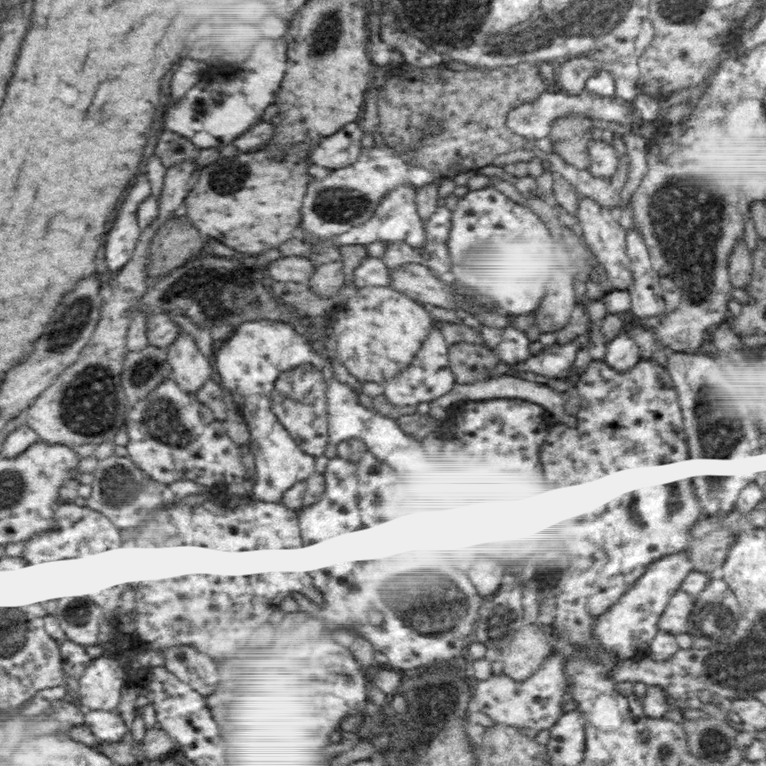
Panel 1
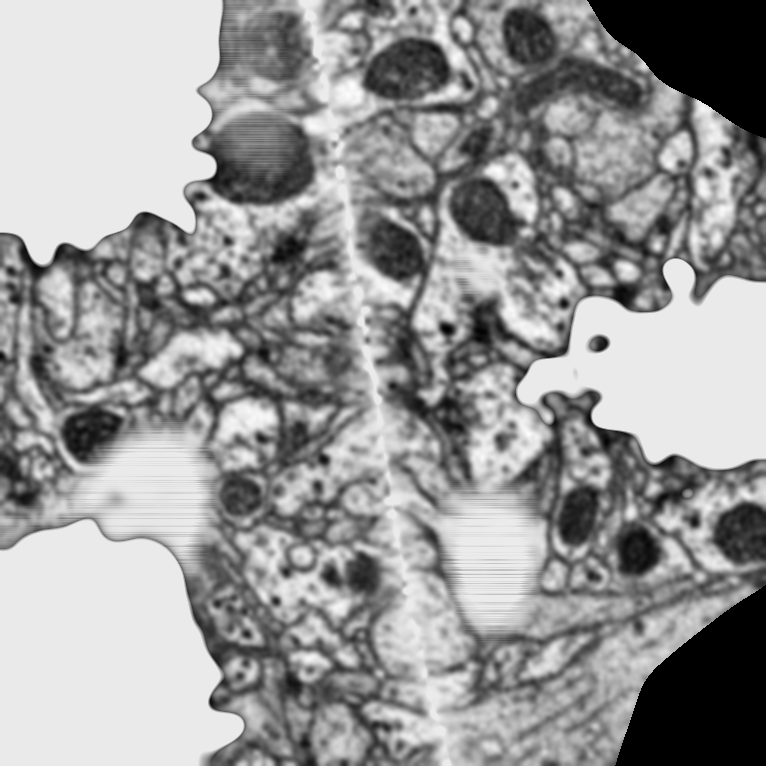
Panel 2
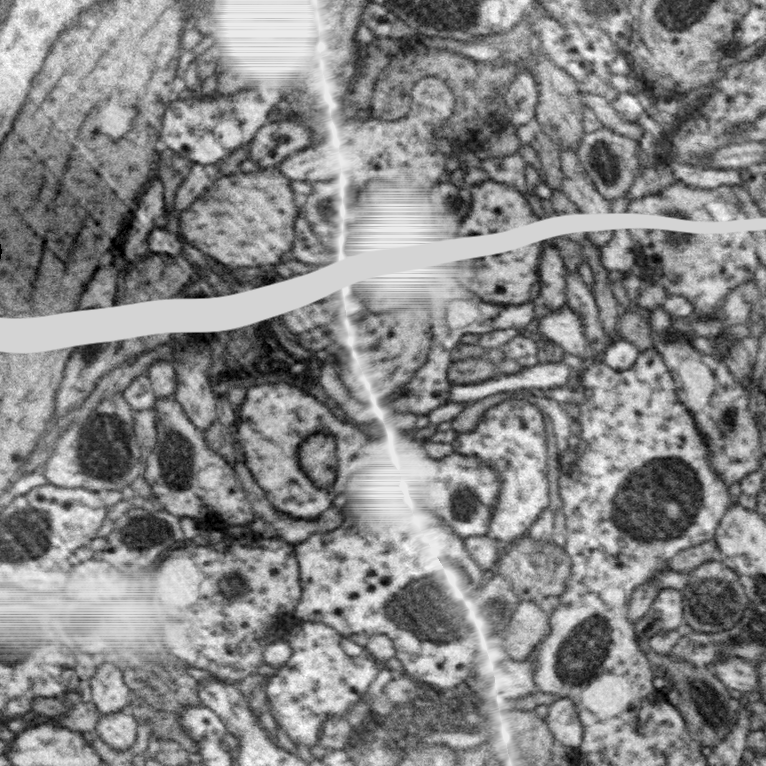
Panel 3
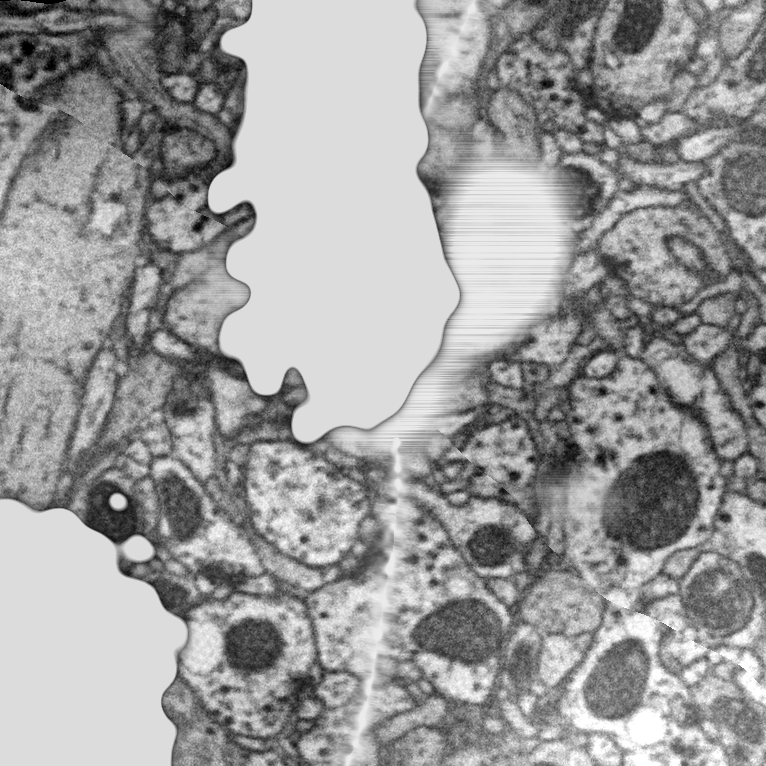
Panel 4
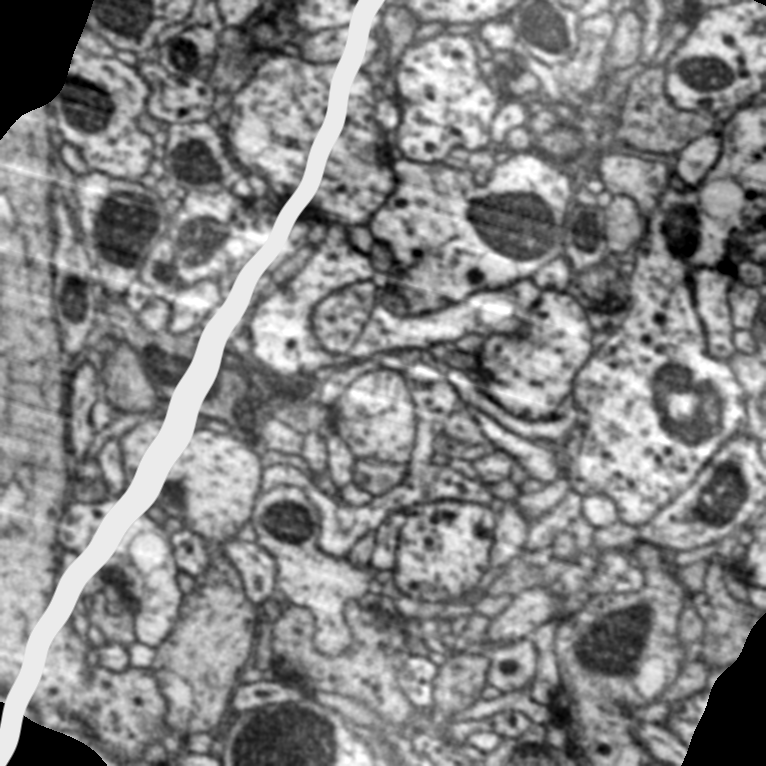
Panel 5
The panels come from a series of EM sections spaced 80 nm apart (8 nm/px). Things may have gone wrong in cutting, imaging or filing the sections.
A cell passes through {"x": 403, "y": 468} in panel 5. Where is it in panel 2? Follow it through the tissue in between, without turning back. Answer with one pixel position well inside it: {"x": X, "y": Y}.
{"x": 361, "y": 498}

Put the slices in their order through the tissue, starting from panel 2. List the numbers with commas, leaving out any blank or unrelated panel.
2, 4, 3, 5, 1

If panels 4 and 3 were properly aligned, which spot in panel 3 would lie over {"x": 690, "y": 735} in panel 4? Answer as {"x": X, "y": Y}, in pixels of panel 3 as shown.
{"x": 651, "y": 707}

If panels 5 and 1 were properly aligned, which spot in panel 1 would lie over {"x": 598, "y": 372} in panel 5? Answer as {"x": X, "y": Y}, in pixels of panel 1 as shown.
{"x": 564, "y": 471}

